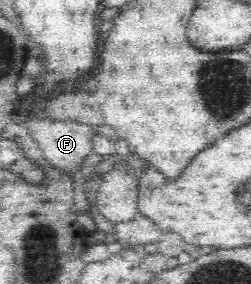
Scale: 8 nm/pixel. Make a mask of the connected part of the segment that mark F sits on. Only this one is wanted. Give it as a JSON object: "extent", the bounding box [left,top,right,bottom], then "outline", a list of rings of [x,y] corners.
{"extent":[24,118,94,178],"outline":[[[27,118],[24,124],[39,143],[39,147],[45,151],[50,168],[55,168],[64,178],[71,178],[73,174],[77,174],[83,168],[89,152],[93,150],[94,127],[74,122],[37,122],[34,118]]]}

